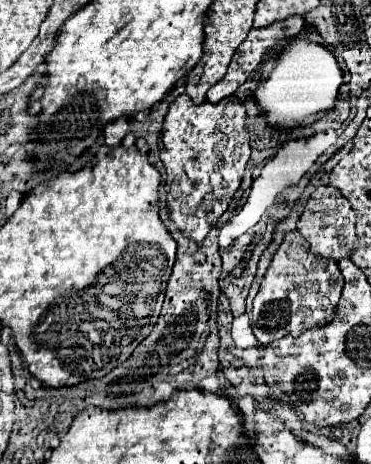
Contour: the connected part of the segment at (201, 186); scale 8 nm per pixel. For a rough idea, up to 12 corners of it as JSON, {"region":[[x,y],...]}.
{"region":[[178,96],[160,134],[172,222],[202,242],[250,160],[236,98]]}

